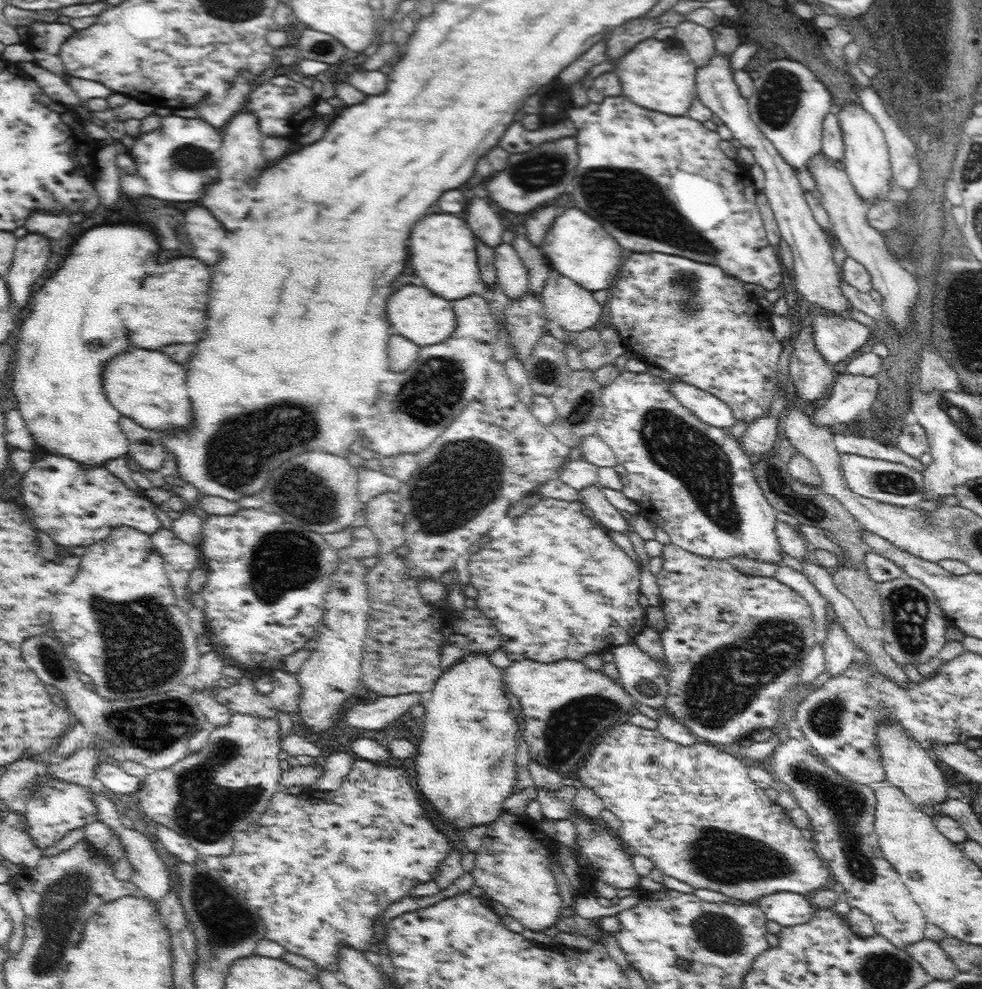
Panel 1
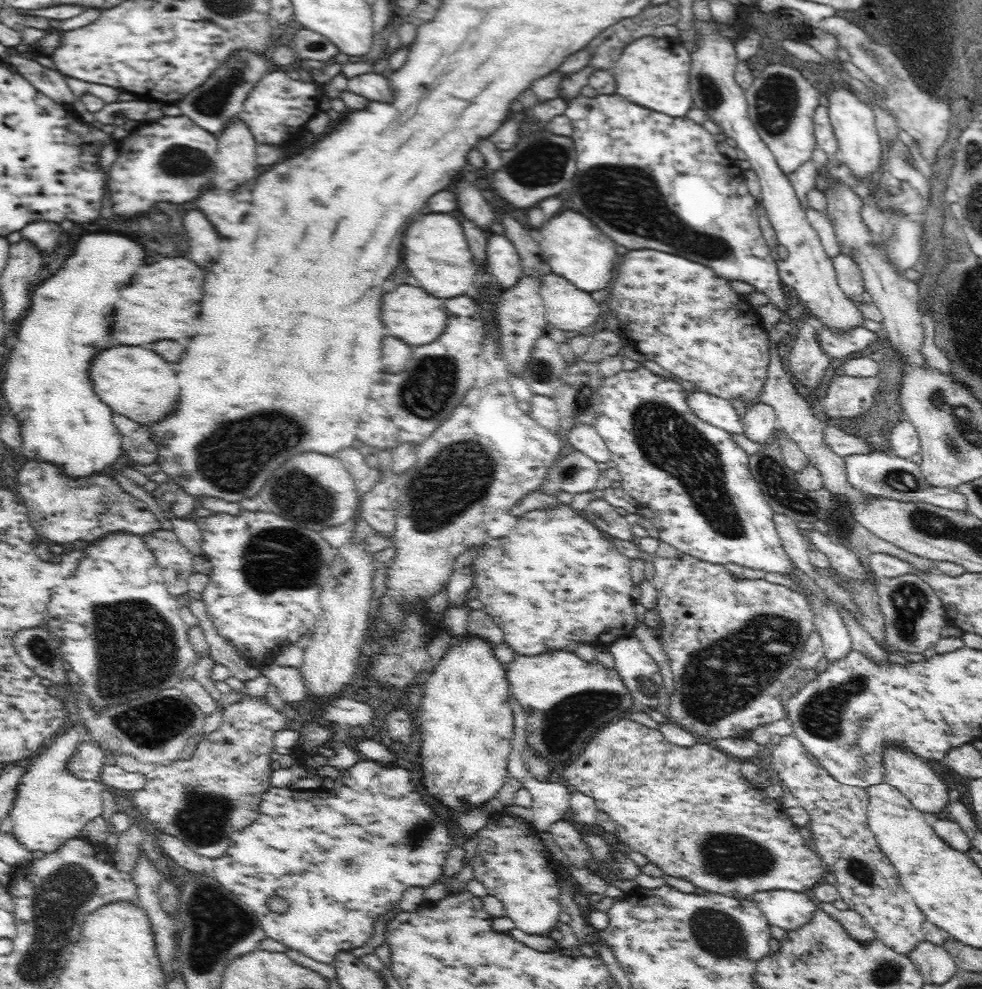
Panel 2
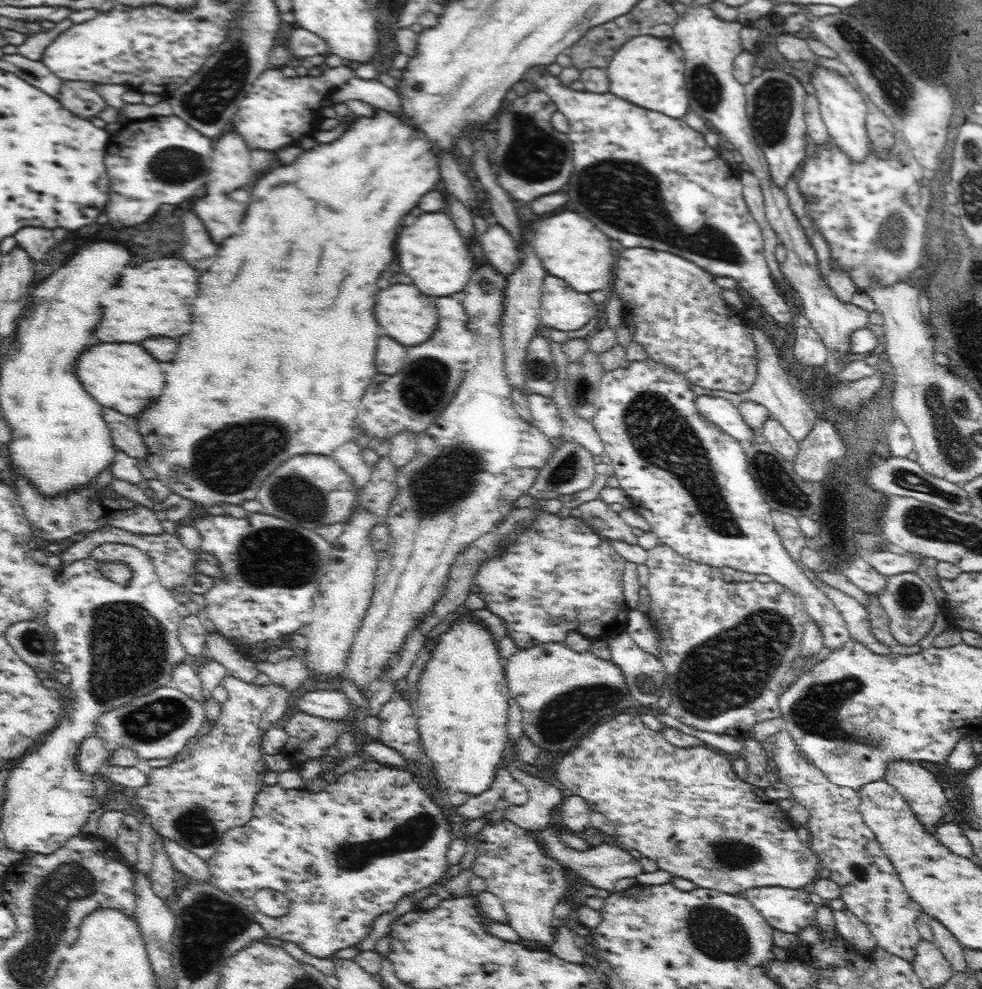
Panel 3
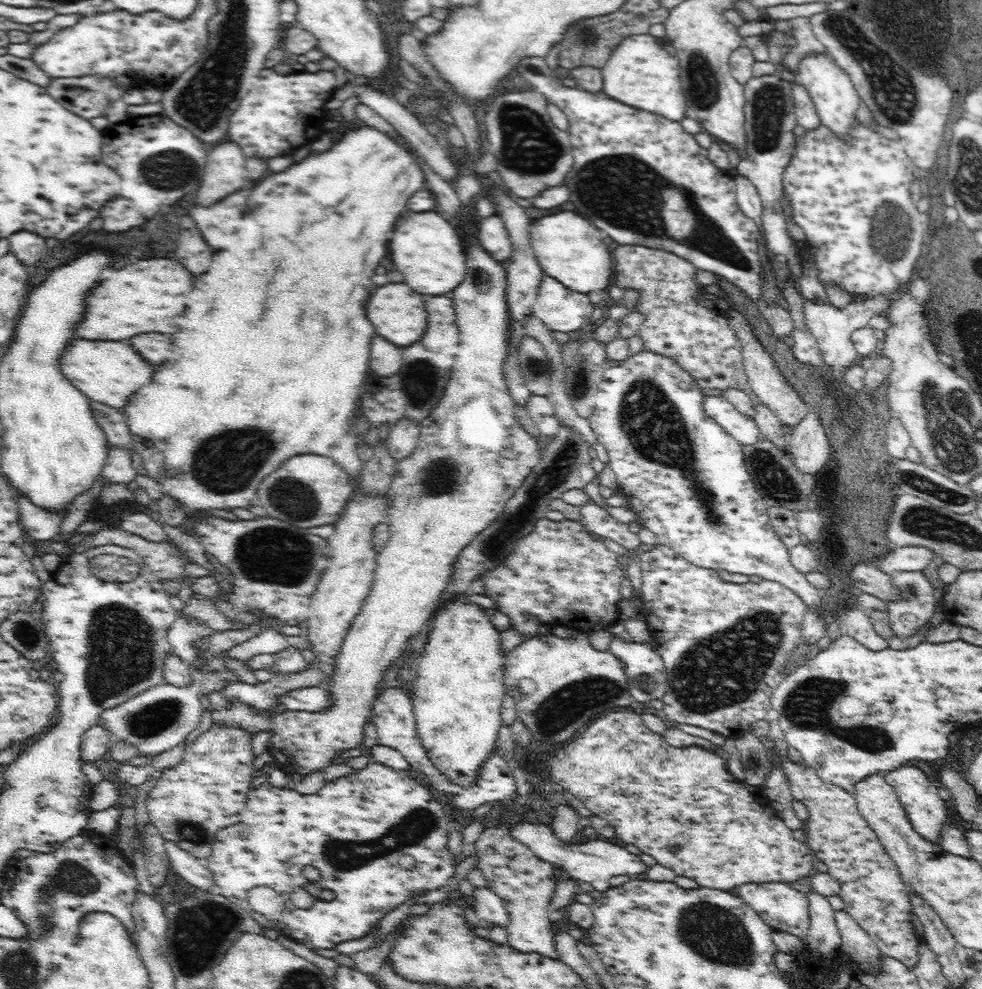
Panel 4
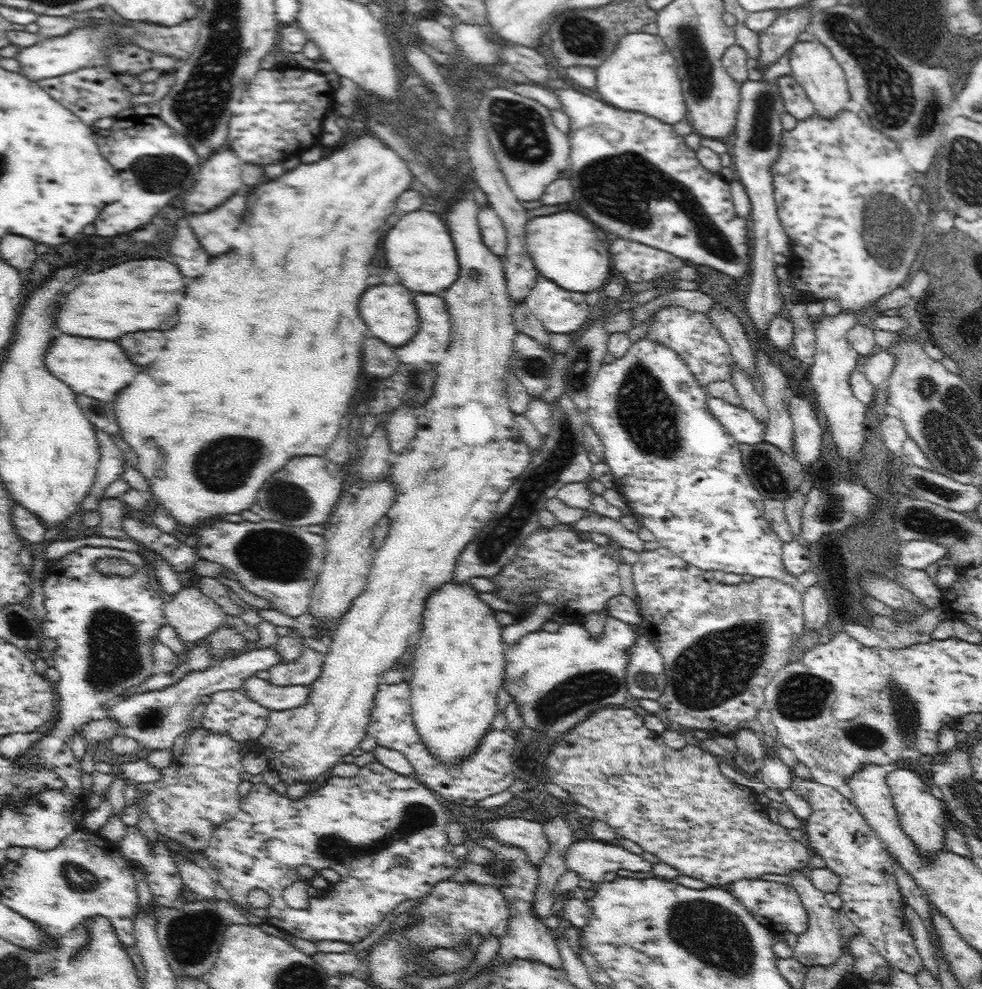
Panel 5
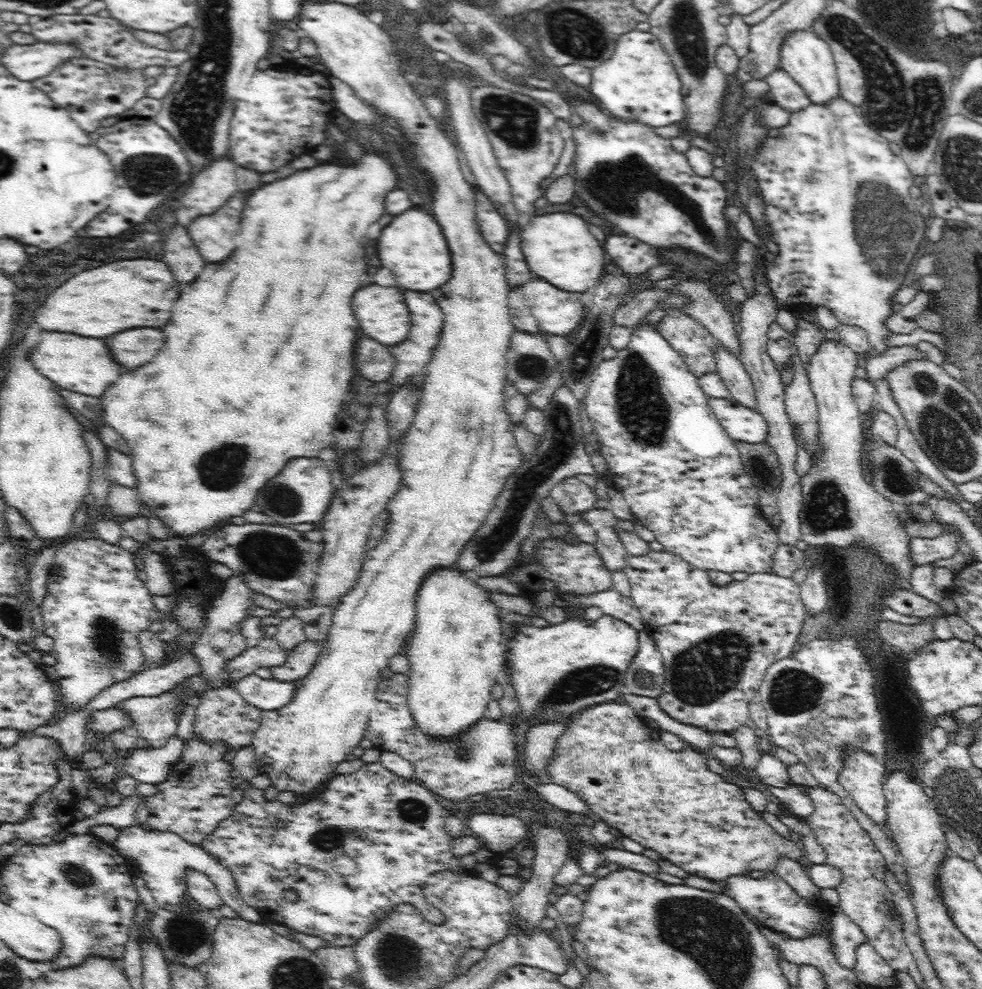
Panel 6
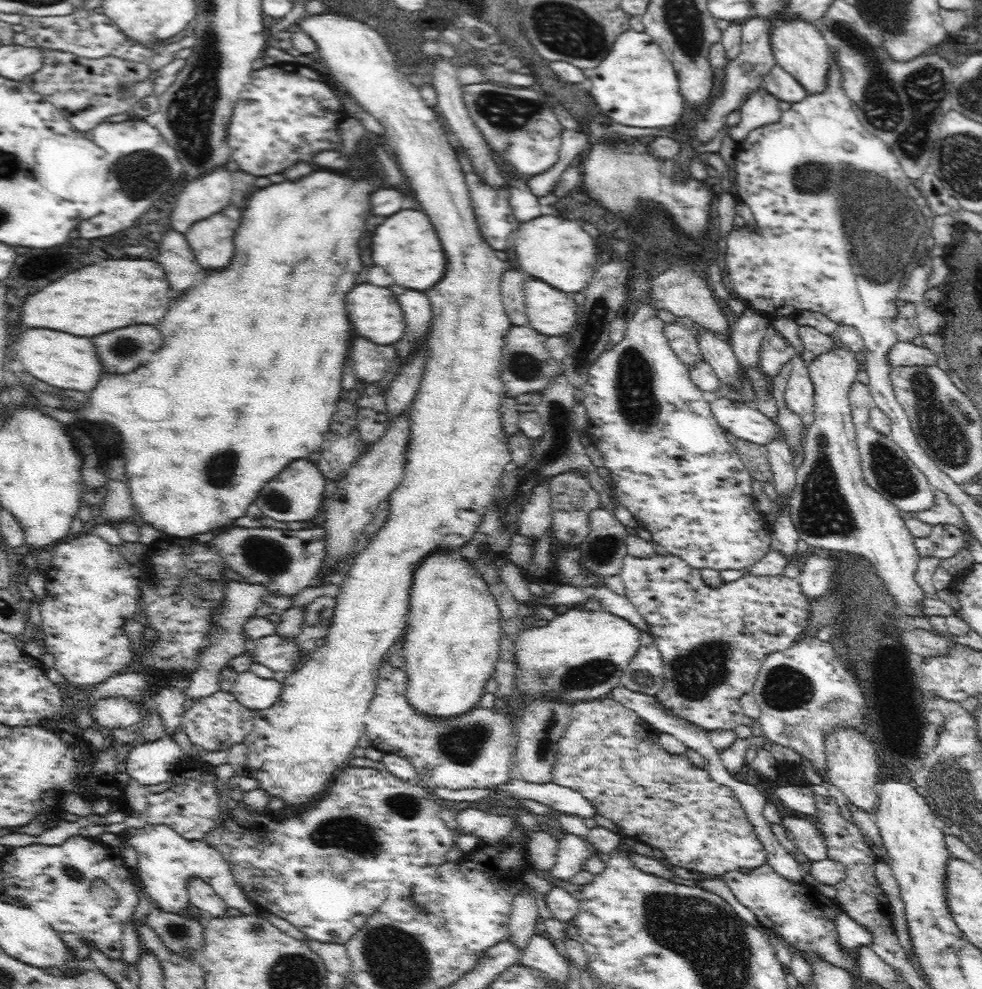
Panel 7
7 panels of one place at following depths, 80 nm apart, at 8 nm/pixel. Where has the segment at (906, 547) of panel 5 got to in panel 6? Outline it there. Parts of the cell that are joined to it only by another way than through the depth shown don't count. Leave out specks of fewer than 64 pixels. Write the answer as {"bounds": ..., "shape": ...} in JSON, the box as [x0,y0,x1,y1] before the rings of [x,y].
{"bounds":[908,533,962,567],"shape":[[[944,533],[939,537],[920,537],[908,542],[908,557],[914,567],[932,565],[936,560],[950,558],[962,547],[958,533]]]}

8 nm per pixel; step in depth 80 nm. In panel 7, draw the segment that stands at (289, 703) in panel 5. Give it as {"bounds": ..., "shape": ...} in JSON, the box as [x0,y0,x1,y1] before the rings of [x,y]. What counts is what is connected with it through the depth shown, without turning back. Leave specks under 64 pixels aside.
{"bounds":[228,671,282,710],"shape":[[[246,671],[238,673],[228,689],[242,704],[254,710],[262,710],[277,702],[282,686],[275,679],[260,678]]]}

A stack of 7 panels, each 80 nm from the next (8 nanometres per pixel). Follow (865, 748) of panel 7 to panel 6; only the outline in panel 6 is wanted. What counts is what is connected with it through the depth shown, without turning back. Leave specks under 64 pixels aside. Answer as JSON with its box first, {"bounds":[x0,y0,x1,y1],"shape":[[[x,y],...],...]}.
{"bounds":[837,752,887,825],"shape":[[[849,752],[837,776],[838,783],[852,796],[858,808],[878,825],[885,824],[887,815],[885,777],[884,762],[867,752]]]}

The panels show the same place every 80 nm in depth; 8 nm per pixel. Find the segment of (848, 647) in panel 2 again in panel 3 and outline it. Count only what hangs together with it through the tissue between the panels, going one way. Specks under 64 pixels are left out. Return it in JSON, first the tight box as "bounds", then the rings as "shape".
{"bounds":[592,358,852,651],"shape":[[[649,358],[644,361],[632,361],[627,368],[605,371],[599,385],[598,396],[600,396],[600,408],[598,408],[598,414],[596,414],[594,420],[592,420],[593,427],[604,443],[605,455],[611,458],[611,465],[613,466],[615,477],[618,479],[619,488],[622,488],[631,498],[633,509],[648,518],[647,521],[652,527],[651,531],[656,533],[660,542],[667,544],[670,548],[678,552],[678,554],[694,562],[709,565],[710,567],[720,568],[720,566],[730,566],[730,568],[742,570],[742,572],[752,572],[752,574],[757,575],[768,574],[773,581],[783,584],[801,598],[801,602],[805,604],[805,610],[808,611],[810,620],[818,625],[822,633],[824,647],[828,648],[828,650],[831,651],[832,649],[842,648],[846,641],[852,639],[850,631],[846,626],[846,621],[842,618],[840,611],[834,606],[834,603],[828,599],[824,592],[818,589],[809,578],[806,578],[806,574],[802,572],[802,569],[798,567],[796,561],[792,559],[790,553],[784,548],[783,542],[778,536],[778,533],[776,533],[774,522],[771,519],[772,510],[767,503],[767,498],[762,496],[760,486],[749,473],[747,456],[743,449],[743,444],[735,438],[732,438],[729,434],[726,434],[721,428],[718,428],[718,426],[708,421],[706,417],[696,411],[696,394],[690,390],[689,381],[680,375],[679,372],[676,372],[675,369],[671,369],[667,365],[660,364]]]}

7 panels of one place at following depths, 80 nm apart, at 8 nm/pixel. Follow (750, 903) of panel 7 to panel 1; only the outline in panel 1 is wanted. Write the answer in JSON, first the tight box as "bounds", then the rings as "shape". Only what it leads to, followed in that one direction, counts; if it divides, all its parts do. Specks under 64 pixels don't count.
{"bounds":[757,892,816,926],"shape":[[[779,892],[768,896],[761,896],[757,904],[767,916],[768,921],[774,921],[782,926],[792,926],[806,923],[816,911],[807,895]]]}

